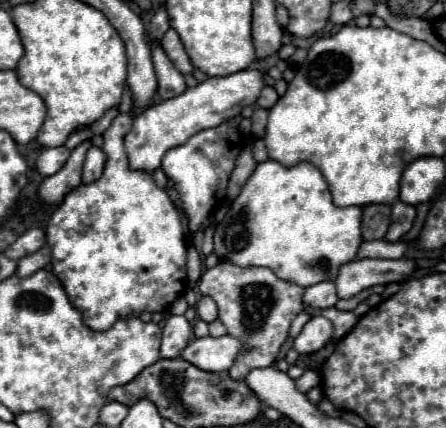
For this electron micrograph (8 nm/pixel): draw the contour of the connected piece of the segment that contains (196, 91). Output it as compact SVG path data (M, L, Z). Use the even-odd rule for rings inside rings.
M240 70L224 78L206 78L204 82L200 82L194 88L188 88L180 96L154 104L148 110L134 116L132 128L124 136L124 148L130 160L130 168L154 172L160 166L162 156L170 148L184 144L190 136L194 136L200 130L214 128L216 124L238 116L244 106L256 102L260 90L266 86L264 76L266 72L262 70Z

